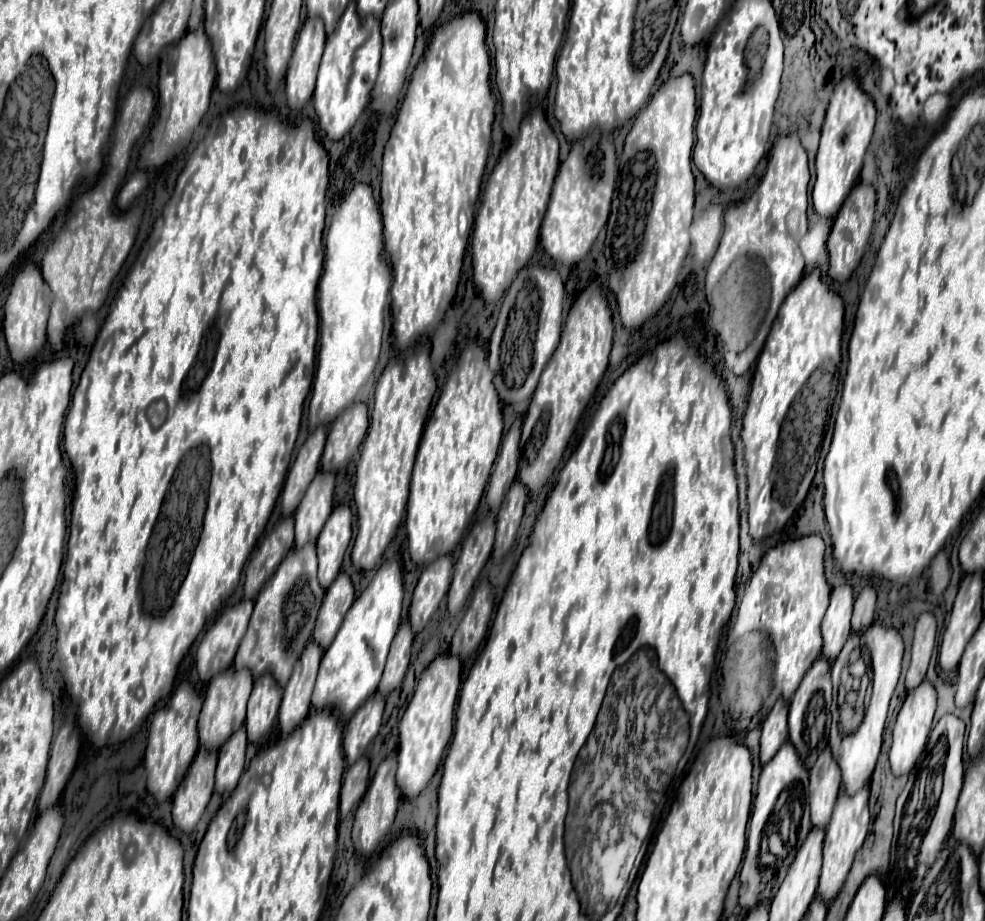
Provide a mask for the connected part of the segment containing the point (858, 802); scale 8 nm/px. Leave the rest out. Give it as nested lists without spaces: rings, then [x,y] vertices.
[[[868,788],[860,790],[856,796],[848,796],[844,792],[840,792],[832,820],[826,828],[826,838],[824,838],[824,862],[822,862],[822,874],[820,874],[820,884],[818,884],[818,898],[824,904],[832,904],[834,898],[840,894],[846,876],[852,868],[854,856],[858,852],[858,848],[862,846],[866,834],[868,834],[868,826],[870,826],[870,810],[868,810]]]

